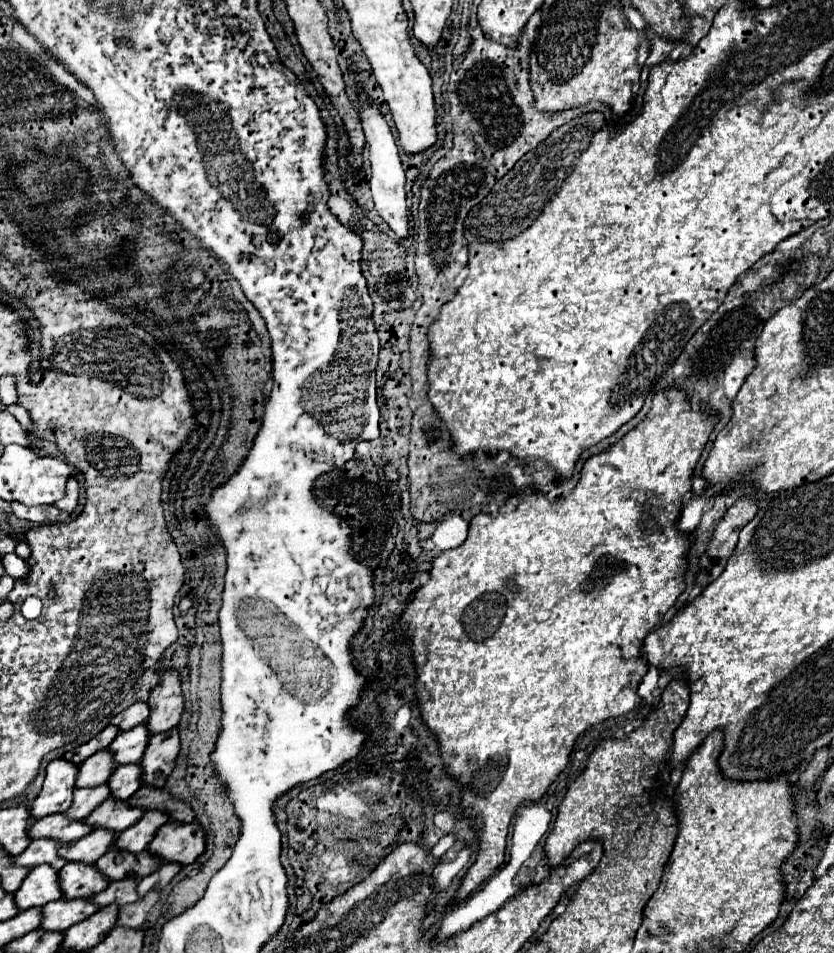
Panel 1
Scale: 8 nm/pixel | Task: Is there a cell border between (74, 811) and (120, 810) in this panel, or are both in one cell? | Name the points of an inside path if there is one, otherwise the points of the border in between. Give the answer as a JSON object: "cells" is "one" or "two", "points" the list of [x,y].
{"cells":"two","points":[[84,820],[96,807],[105,803],[106,799],[109,799],[111,796]]}

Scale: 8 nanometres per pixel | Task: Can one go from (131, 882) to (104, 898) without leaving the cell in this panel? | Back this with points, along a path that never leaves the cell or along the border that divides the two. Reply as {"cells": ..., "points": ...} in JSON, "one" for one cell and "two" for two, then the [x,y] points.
{"cells":"one","points":[[118,884]]}

